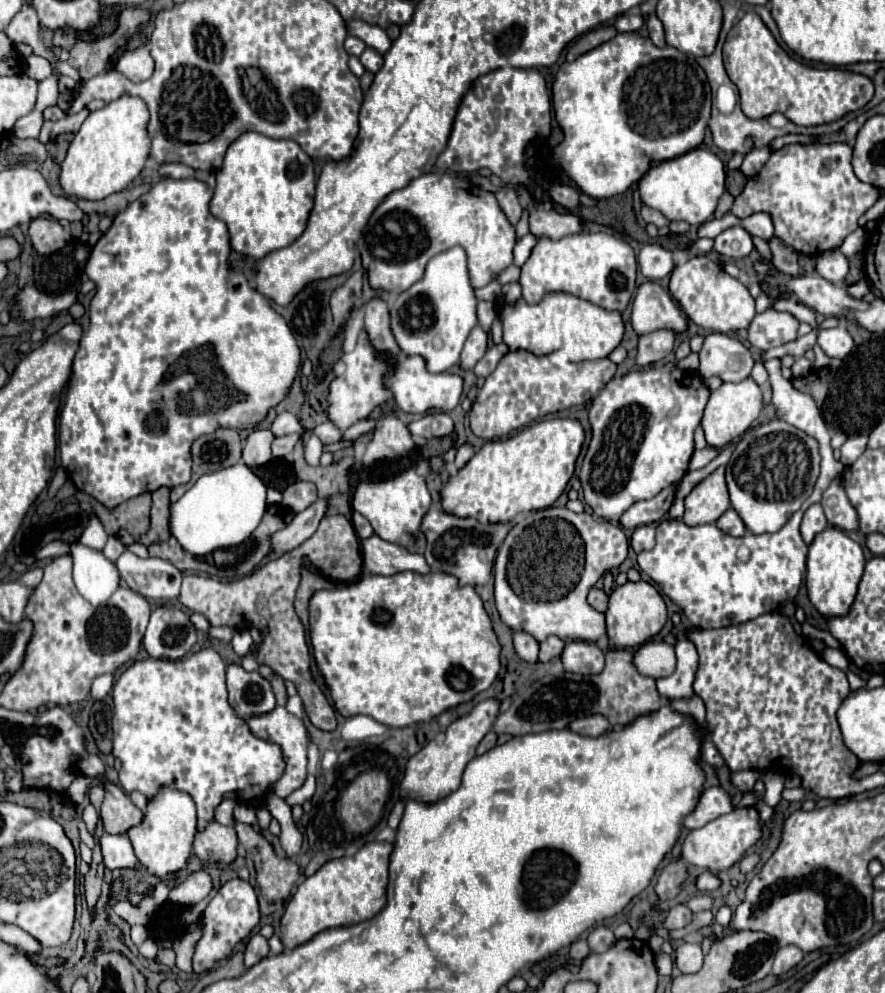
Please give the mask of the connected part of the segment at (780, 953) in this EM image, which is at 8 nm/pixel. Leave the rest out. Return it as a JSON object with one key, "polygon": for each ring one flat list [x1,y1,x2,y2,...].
{"polygon":[[785,946,779,948,775,954,775,962,773,962,773,974,783,974,787,970,791,970,795,964,799,964,803,960,803,952,795,946]]}

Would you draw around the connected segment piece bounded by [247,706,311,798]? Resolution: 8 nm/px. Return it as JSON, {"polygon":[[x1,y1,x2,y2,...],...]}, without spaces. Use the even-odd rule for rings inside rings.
{"polygon":[[277,706,271,714,263,714,263,718,251,718,251,722,247,722,247,724,249,724,251,732,257,738,281,746,283,760,285,760,285,772,283,772,283,776,271,788,273,788,273,792,277,796,287,798,291,792,295,792,297,788,303,786,305,776,307,776,307,748,311,744,311,738,309,738,309,732,305,728,303,720,301,718,295,718,293,714,289,714,283,706]]}

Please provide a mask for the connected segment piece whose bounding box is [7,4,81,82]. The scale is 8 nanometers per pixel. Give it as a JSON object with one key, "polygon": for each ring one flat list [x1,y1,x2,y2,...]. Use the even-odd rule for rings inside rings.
{"polygon":[[23,4,23,10,11,20,11,24,7,26,7,36,9,40,17,46,17,44,29,44,33,48,35,56,43,56,51,62,53,70,57,74,65,74,75,78,77,82,81,80,79,74,63,60,59,60,53,50,45,44,45,40,41,38,41,28,39,28,39,18,37,18,37,10,31,4]]}

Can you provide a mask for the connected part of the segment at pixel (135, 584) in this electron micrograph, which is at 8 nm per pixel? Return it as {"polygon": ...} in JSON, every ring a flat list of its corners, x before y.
{"polygon":[[125,550,115,562,121,580,137,594,153,600,175,600,181,588,181,572,161,558,139,558]]}

